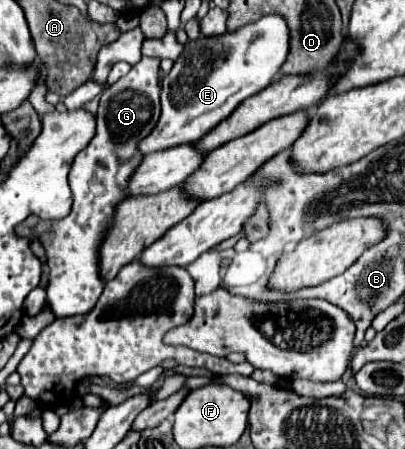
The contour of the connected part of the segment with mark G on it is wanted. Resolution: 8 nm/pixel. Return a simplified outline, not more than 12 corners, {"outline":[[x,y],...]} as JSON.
{"outline":[[160,60],[110,84],[70,168],[72,212],[40,222],[48,306],[88,314],[98,244],[160,116]]}

